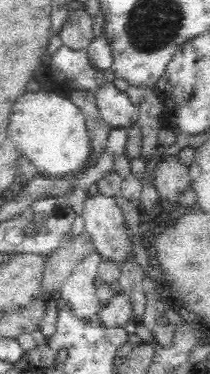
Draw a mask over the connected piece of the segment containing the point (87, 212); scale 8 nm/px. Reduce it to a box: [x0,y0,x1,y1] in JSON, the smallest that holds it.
[81,189,134,266]

